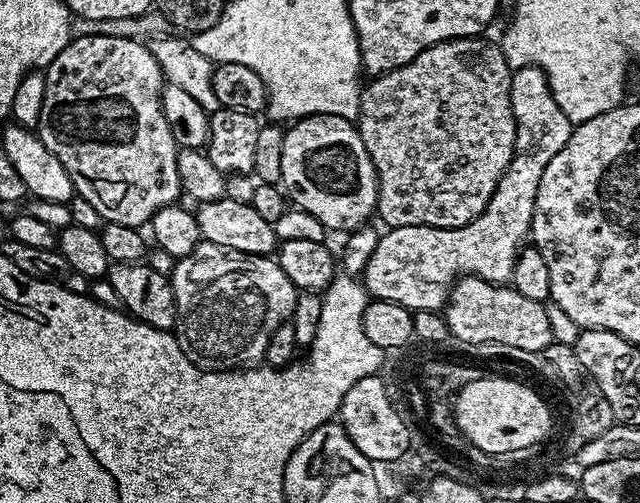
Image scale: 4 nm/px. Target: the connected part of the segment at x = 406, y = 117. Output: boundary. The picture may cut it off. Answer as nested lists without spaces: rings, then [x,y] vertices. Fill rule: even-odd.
[[[487,37],[455,38],[428,46],[410,64],[402,68],[394,68],[385,74],[377,74],[372,82],[363,87],[360,95],[360,117],[358,129],[360,139],[370,156],[370,160],[376,169],[376,209],[375,213],[385,223],[385,227],[394,226],[433,226],[439,230],[449,230],[455,226],[467,226],[475,220],[482,211],[484,205],[495,192],[498,180],[506,172],[506,168],[512,159],[512,153],[516,147],[516,121],[510,104],[510,84],[512,83],[512,70],[508,65],[506,56],[502,53],[495,41],[487,42]]]

